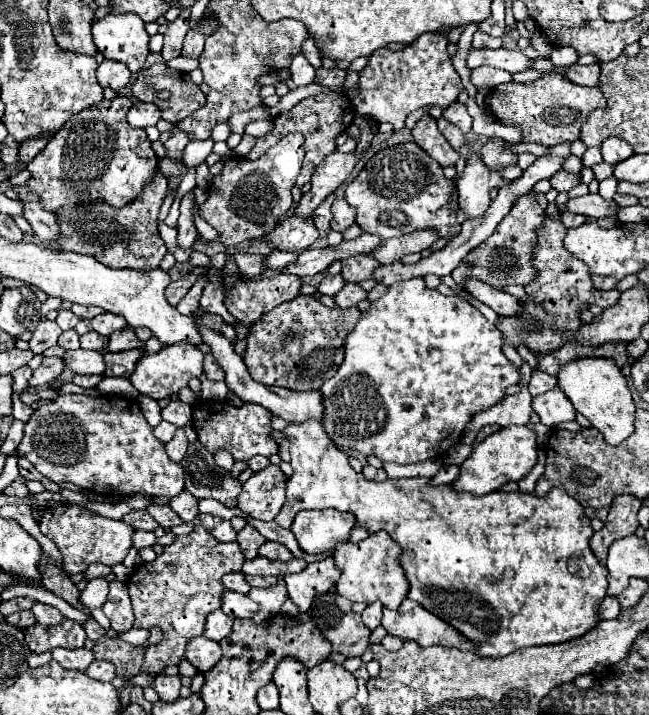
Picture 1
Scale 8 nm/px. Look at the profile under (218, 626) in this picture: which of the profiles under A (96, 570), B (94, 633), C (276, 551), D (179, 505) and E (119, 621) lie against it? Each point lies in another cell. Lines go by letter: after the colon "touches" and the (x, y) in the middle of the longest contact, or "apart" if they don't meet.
A: apart
B: apart
C: apart
D: apart
E: apart

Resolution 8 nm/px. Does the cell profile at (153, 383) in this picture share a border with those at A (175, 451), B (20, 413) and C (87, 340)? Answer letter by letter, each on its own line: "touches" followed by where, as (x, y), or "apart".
A: apart
B: apart
C: apart

